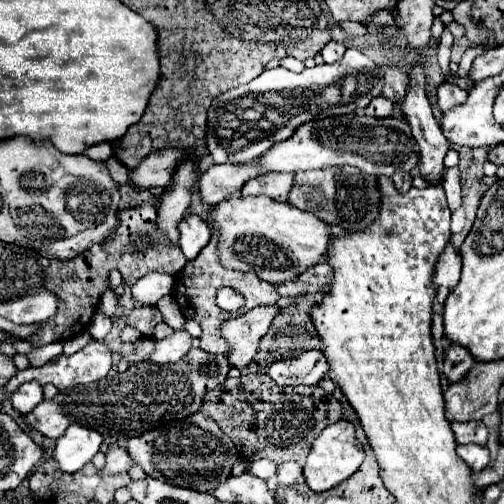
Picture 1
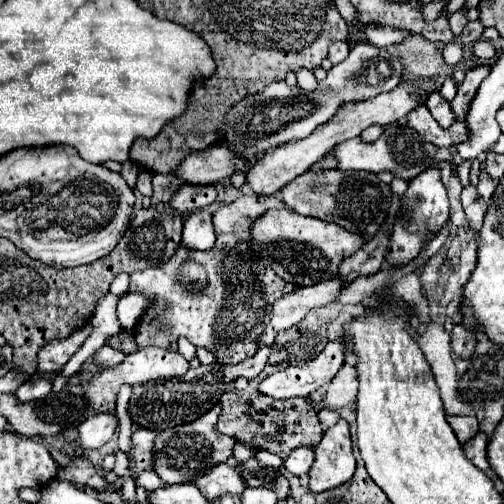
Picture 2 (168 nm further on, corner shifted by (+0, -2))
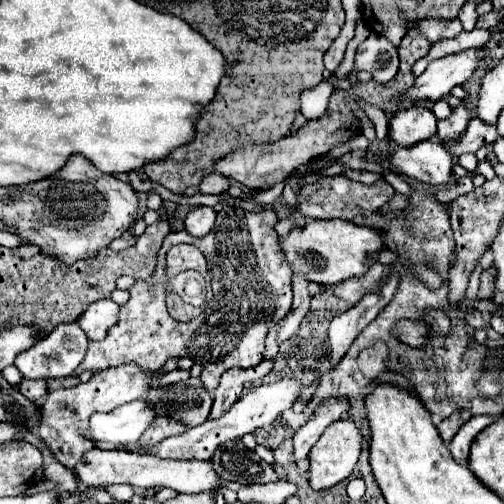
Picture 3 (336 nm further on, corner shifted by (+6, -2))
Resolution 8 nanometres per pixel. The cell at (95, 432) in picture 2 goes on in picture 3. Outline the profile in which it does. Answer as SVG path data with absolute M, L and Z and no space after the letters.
M147 398L133 400L129 404L115 408L109 414L93 414L91 436L95 442L107 440L115 446L137 442L155 416L155 408Z

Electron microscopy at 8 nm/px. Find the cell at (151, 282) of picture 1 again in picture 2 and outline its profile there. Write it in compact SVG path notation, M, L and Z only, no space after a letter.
M127 292L125 296L121 296L119 306L117 306L117 316L119 316L121 328L123 330L135 328L135 324L143 316L143 312L147 312L147 304L149 304L147 296L143 296L139 292Z

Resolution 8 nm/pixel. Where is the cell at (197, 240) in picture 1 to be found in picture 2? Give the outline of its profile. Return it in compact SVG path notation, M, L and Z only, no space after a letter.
M195 210L185 218L181 244L189 250L209 250L215 246L215 232L209 210Z

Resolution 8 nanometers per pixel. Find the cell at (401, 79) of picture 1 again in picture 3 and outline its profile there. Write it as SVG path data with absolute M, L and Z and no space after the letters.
M473 118L469 122L467 130L461 134L461 140L451 142L451 146L453 146L453 152L457 156L461 156L465 152L475 154L481 146L491 146L497 138L499 138L497 124L487 124L487 122L479 120L479 118Z

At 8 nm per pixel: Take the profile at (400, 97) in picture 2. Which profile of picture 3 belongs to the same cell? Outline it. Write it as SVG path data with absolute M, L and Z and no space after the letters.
M471 48L459 54L449 54L445 58L433 60L427 66L427 70L421 76L417 76L415 86L409 92L405 92L403 100L413 102L417 98L429 100L445 98L455 86L465 84L481 66L481 60L485 58L483 50L485 48Z

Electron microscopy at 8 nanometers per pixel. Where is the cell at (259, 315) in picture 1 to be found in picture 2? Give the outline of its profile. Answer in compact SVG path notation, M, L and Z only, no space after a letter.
M333 278L329 282L319 282L315 286L295 288L291 294L285 294L281 300L277 300L273 304L271 320L269 320L267 328L263 330L263 334L259 336L257 346L259 348L271 346L279 330L291 328L297 322L301 322L303 316L311 308L323 306L323 304L329 304L329 302L335 302L339 290L341 290L341 282L339 282L339 278Z

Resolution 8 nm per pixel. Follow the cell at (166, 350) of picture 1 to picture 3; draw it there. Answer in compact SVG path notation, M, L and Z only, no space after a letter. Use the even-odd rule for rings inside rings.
M125 364L119 368L101 370L85 384L49 392L45 404L41 406L41 422L39 422L37 434L63 466L73 468L73 464L77 464L81 454L87 452L89 448L93 448L93 444L87 444L91 414L93 412L111 412L129 400L145 398L149 384L153 380L155 380L155 376L149 376L149 372L141 372L135 364ZM71 446L75 446L79 450L73 450Z

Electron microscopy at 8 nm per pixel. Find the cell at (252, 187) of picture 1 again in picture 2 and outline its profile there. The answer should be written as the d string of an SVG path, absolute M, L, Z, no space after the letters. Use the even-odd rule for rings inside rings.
M243 194L235 202L223 204L219 210L215 210L215 216L213 216L215 234L217 234L215 248L211 248L207 252L191 252L191 250L185 250L183 246L179 246L175 256L167 264L153 268L153 270L133 272L129 290L131 292L143 292L151 300L149 310L145 312L145 316L139 320L139 324L135 328L135 340L137 340L139 348L145 348L145 346L169 348L171 342L177 342L179 336L185 336L191 344L205 346L211 352L215 352L217 362L221 362L221 364L239 364L245 358L253 356L257 352L255 340L259 338L259 332L263 332L263 328L267 324L267 316L271 314L271 304L275 300L279 300L281 296L285 296L287 292L291 292L295 286L287 284L285 280L279 280L279 276L275 276L273 272L271 272L271 276L251 276L253 274L251 264L247 260L243 260L243 252L247 250L247 242L249 242L249 226L243 226L243 218L253 220L255 216L261 216L269 208L283 208L283 206L285 204L275 196ZM185 262L197 262L207 270L209 282L207 282L205 290L201 290L197 294L183 292L183 284L177 280L177 274L179 274L179 268L183 268Z

